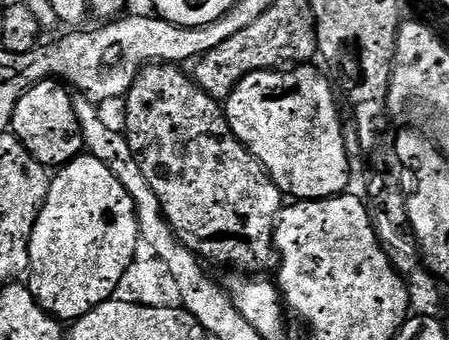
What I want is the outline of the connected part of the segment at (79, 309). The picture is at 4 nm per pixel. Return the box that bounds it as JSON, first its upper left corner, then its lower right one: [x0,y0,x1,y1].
[27,154,141,322]

